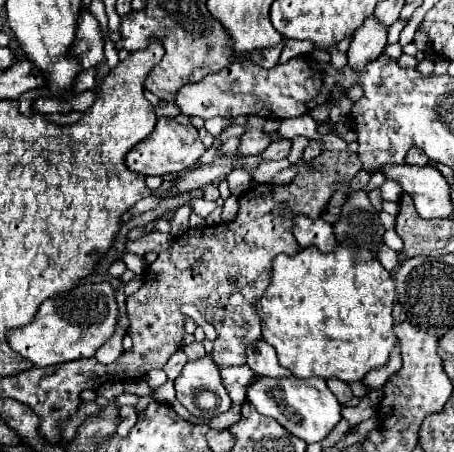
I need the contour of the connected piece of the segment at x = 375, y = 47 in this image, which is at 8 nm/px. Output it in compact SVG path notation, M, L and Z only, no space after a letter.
M369 16L365 24L353 34L347 52L349 66L357 72L365 70L369 62L373 62L377 56L383 54L385 46L387 46L387 28L383 28L373 16Z

